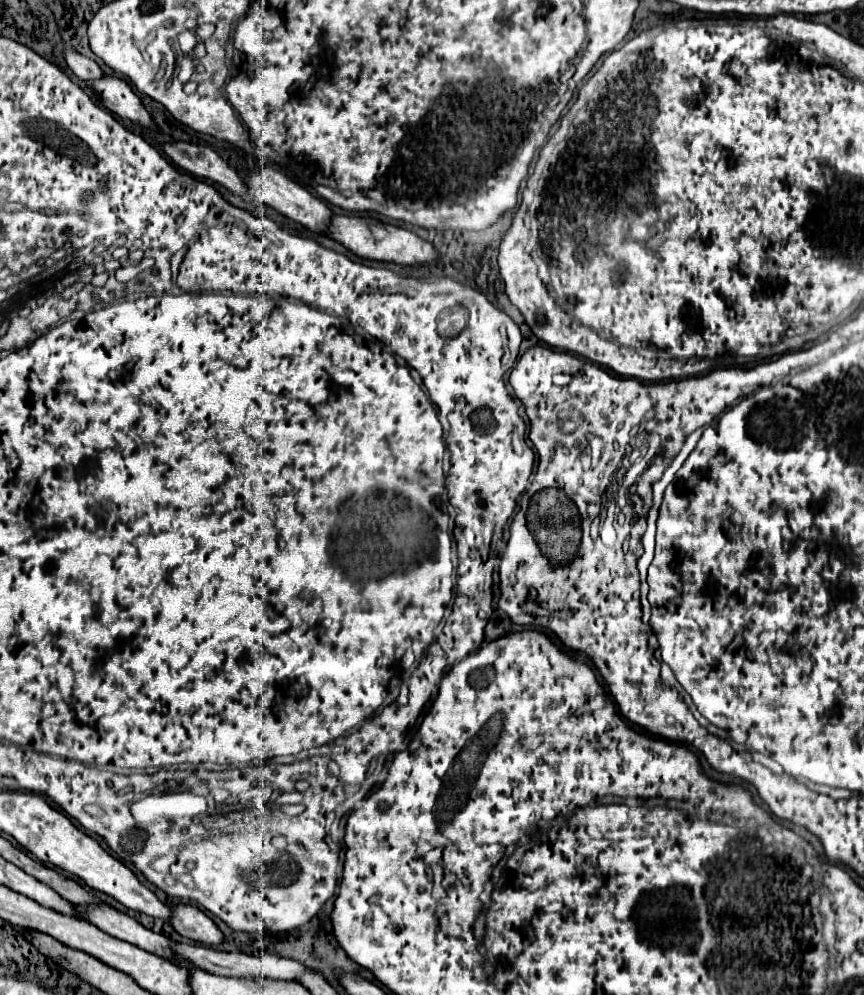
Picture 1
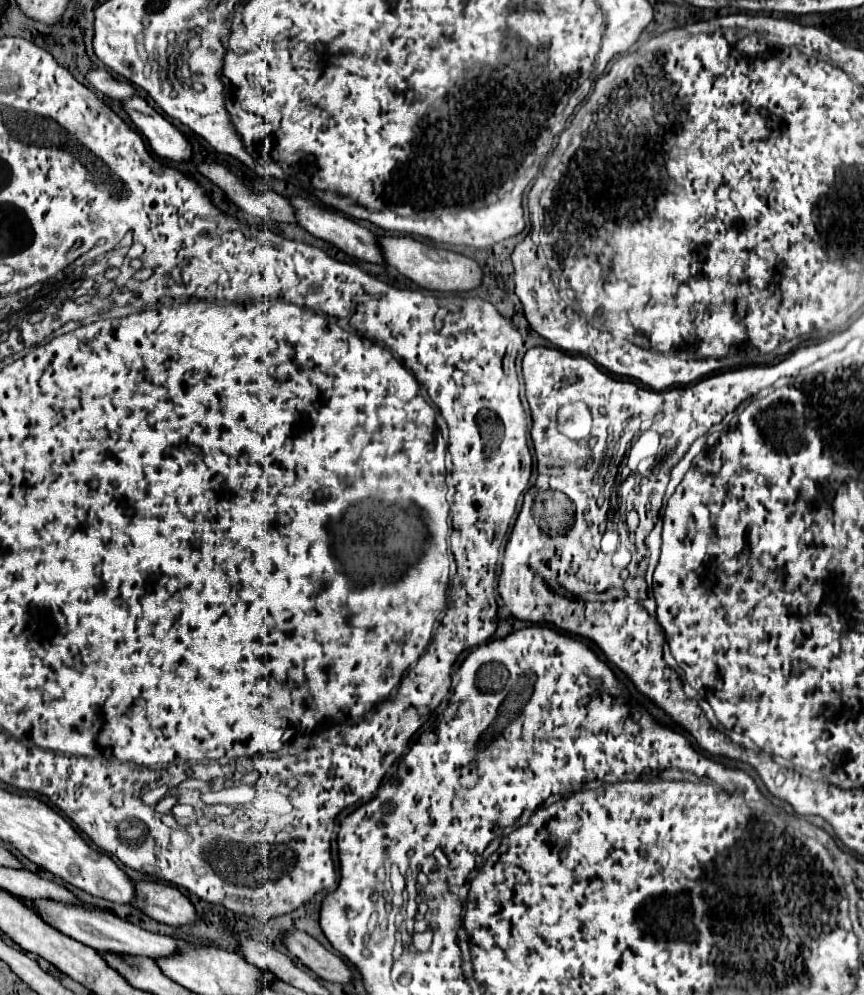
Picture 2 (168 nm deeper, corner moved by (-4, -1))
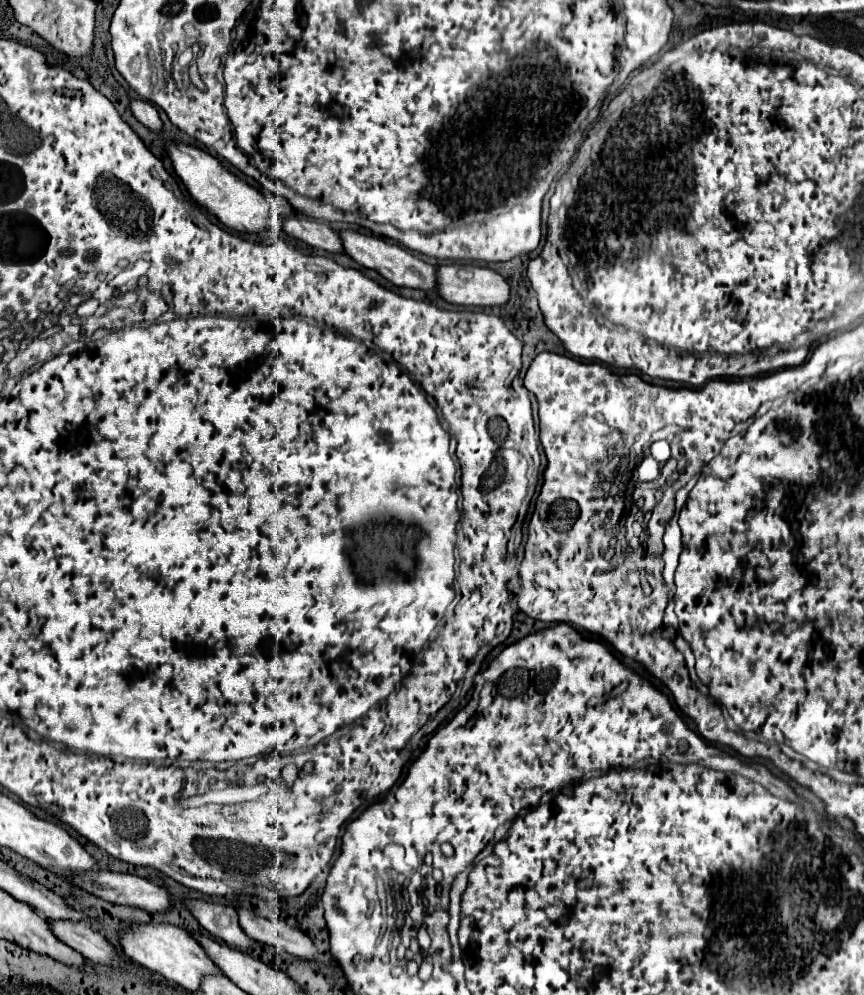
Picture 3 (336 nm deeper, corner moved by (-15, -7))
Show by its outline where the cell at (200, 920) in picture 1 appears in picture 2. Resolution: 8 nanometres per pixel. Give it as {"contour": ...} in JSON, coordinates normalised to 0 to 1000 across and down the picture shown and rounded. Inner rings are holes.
{"contour":[[[156,886],[156,892],[159,903],[154,911],[166,915],[177,925],[196,931],[221,931],[230,925],[219,903],[205,892],[182,886]]]}

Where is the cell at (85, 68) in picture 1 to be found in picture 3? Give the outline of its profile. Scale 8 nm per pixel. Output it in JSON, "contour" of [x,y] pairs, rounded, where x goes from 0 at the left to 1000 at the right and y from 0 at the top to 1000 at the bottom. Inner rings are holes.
{"contour":[[[153,101],[153,113],[155,113],[155,117],[157,117],[157,121],[162,123],[162,125],[167,125],[171,131],[176,131],[176,133],[188,133],[188,121],[185,121],[185,117],[183,117],[183,113],[181,113],[181,109],[174,105],[174,103],[167,103],[167,101]]]}

